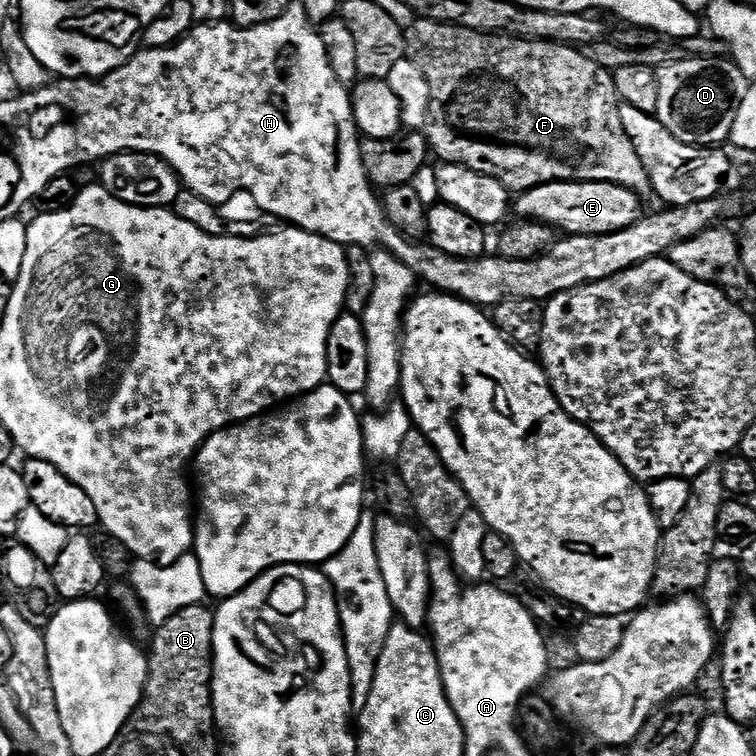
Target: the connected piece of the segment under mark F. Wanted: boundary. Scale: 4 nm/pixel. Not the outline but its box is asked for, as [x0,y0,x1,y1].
[404,18,652,194]

